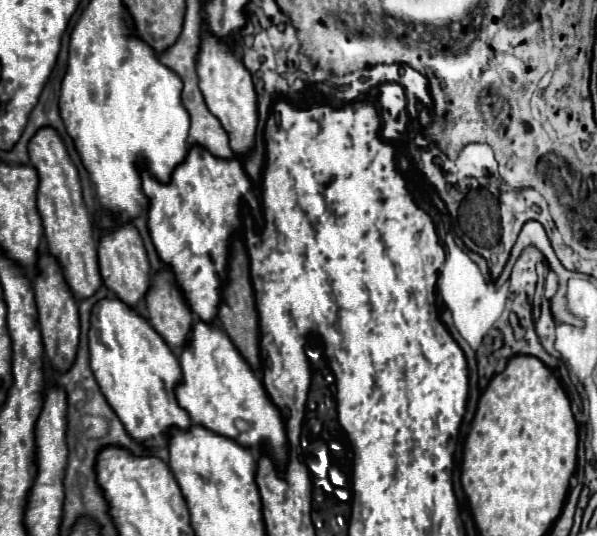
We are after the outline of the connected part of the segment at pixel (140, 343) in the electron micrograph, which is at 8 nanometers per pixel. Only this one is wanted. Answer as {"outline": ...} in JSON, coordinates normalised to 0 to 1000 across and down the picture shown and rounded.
{"outline":[[[176,554],[156,569],[149,662],[152,688],[176,744],[223,819],[253,838],[266,838],[280,830],[280,804],[286,793],[300,800],[320,793],[317,771],[300,759],[290,733],[293,718],[303,711],[300,674],[276,632],[226,573],[216,573],[196,554]]]}

